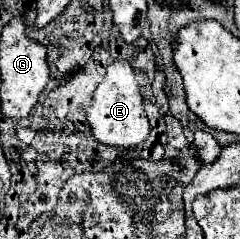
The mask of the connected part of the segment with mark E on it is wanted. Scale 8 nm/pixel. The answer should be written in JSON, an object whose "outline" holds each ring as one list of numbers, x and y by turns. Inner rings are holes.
{"outline":[[123,59,115,61,107,67,105,79,93,93,93,103,87,109,87,121,91,125,91,133,99,143,117,145,117,147,135,147,137,143,149,137,149,119,145,115,143,97,139,93,137,75,133,67]]}

